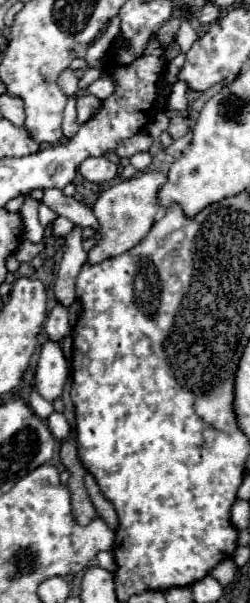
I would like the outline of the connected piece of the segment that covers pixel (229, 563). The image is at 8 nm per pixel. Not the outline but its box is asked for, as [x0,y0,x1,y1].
[210,559,234,585]

